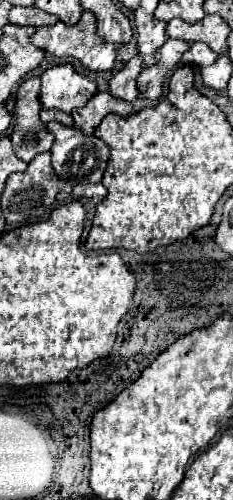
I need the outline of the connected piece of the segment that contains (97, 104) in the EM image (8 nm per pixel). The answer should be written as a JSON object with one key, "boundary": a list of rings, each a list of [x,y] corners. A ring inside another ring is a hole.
{"boundary":[[[95,92],[95,96],[91,96],[83,108],[75,108],[71,116],[75,120],[77,130],[81,130],[83,134],[93,134],[93,130],[101,124],[107,114],[129,116],[131,110],[131,102],[123,102],[111,96],[109,92]]]}

